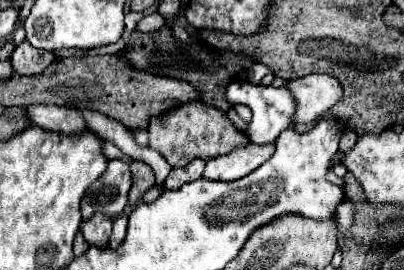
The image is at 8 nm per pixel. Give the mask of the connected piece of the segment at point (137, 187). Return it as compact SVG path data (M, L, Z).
M131 161L131 173L133 173L133 187L131 187L131 191L129 191L129 201L131 203L137 203L141 197L143 197L143 193L149 189L149 187L153 187L155 185L155 173L153 173L153 169L147 165L147 163L143 163L143 161Z

